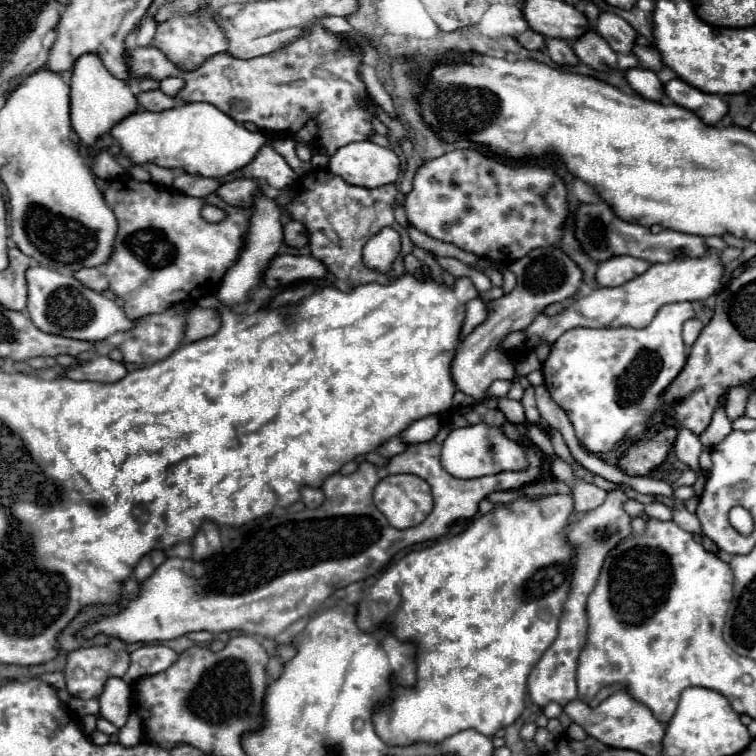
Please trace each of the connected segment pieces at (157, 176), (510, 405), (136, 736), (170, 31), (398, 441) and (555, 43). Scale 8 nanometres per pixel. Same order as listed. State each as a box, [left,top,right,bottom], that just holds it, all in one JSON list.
[[143,164,175,188],[497,398,525,424],[119,712,141,746],[153,16,227,70],[379,436,407,456],[547,38,579,66]]

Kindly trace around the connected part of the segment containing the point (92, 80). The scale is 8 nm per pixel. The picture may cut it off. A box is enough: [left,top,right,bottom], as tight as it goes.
[71,54,139,146]

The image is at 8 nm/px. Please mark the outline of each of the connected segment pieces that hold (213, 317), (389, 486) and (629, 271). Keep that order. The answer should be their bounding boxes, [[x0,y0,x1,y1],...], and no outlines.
[[183,306,221,344],[373,474,433,528],[595,256,651,286]]

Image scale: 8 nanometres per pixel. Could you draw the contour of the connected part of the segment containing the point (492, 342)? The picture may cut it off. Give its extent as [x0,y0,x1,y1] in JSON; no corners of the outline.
[451,248,583,400]

